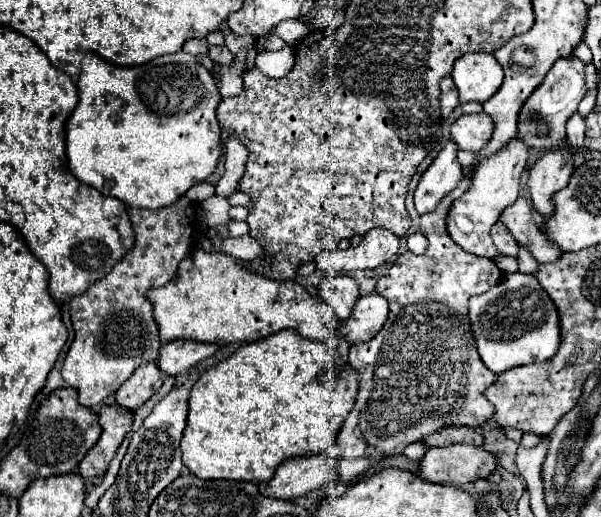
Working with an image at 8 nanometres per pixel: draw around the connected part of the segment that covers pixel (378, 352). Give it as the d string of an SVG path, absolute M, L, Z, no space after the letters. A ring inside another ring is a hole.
M466 170L462 182L446 198L440 200L434 212L424 214L420 218L420 232L428 240L426 252L422 256L400 254L396 262L388 268L386 276L378 280L376 292L388 300L390 314L382 330L370 342L350 346L348 364L360 374L360 388L352 412L346 416L334 444L328 448L328 456L332 456L332 476L334 476L330 486L338 486L328 490L330 492L326 496L328 500L338 498L342 492L346 492L348 486L358 476L362 476L376 464L376 458L402 454L402 450L408 444L418 442L444 426L454 424L478 428L480 424L484 424L494 416L494 406L486 400L484 390L490 384L494 384L496 374L488 370L478 356L468 318L468 300L476 294L484 294L486 290L490 290L494 284L502 280L504 274L492 258L482 258L464 252L462 248L458 248L454 240L450 240L446 232L448 208L458 196L466 192L468 186L470 186L470 170Z

